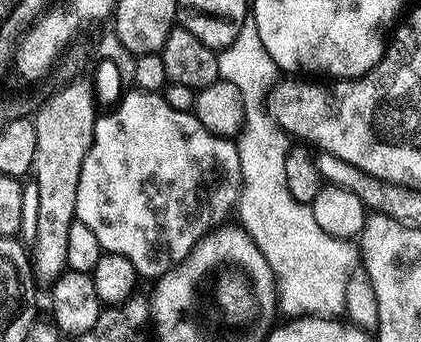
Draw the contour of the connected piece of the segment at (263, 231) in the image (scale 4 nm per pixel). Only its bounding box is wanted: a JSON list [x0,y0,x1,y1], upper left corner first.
[217,16,360,318]

